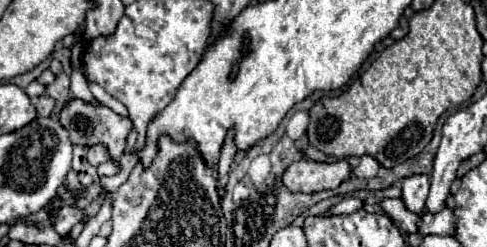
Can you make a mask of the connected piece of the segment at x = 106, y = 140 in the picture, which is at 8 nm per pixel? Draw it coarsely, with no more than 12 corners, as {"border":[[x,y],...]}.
{"border":[[69,98],[59,122],[75,146],[125,150],[131,120]]}

